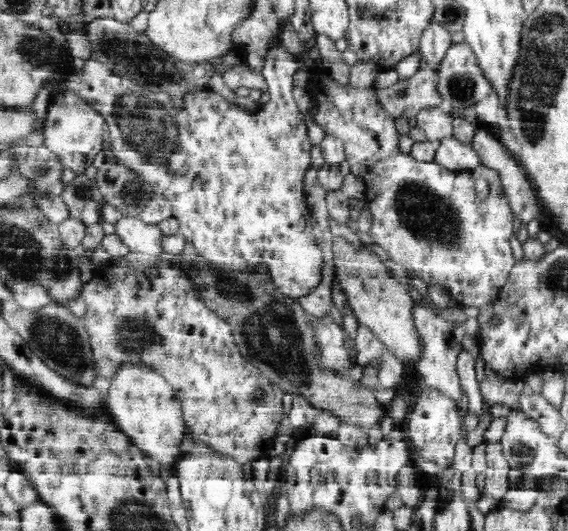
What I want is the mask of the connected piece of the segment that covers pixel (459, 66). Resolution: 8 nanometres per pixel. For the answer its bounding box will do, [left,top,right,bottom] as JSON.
[433,42,492,118]

